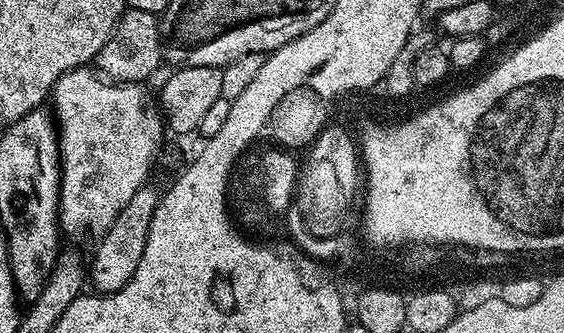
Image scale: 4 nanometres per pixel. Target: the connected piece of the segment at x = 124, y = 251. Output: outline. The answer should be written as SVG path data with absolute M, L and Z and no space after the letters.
M145 185L139 187L130 197L126 209L118 213L114 225L99 236L100 244L90 259L90 283L97 287L97 292L111 293L120 291L134 277L134 269L138 269L138 261L142 261L142 253L146 249L146 241L150 233L150 221L154 217L154 209L160 203L161 188Z

